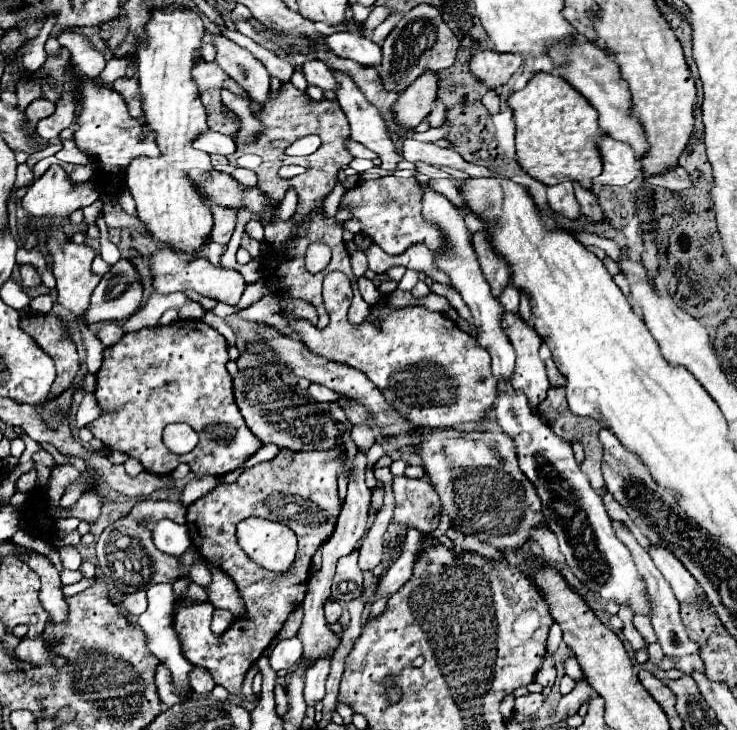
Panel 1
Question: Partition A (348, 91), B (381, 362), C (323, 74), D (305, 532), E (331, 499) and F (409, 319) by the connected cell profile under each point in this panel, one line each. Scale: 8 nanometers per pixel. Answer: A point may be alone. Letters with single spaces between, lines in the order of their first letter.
A
B F
C
D E

